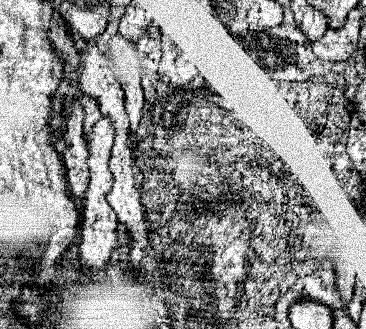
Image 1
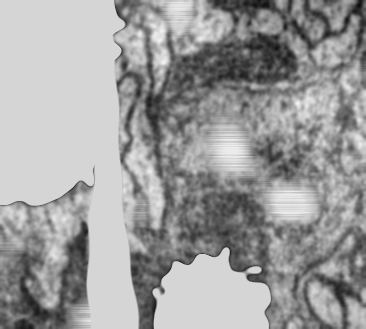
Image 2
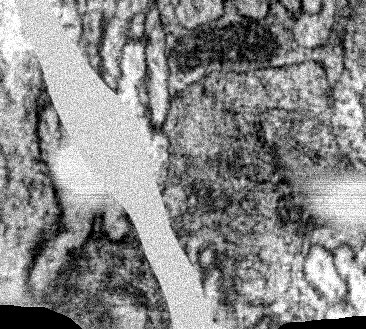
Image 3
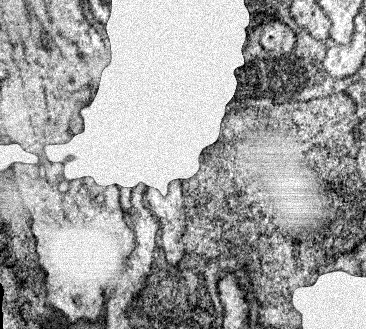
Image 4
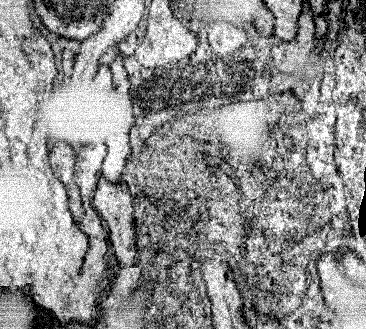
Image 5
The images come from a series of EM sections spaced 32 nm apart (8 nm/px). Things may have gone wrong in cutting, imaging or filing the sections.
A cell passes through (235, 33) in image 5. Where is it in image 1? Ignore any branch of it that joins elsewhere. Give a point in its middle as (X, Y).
(266, 13)

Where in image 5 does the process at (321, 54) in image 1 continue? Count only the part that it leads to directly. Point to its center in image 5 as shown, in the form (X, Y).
(288, 59)

